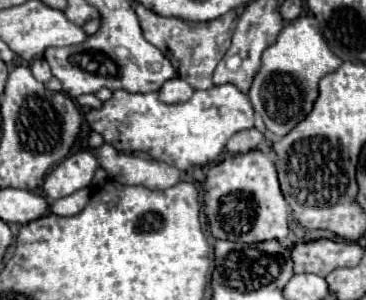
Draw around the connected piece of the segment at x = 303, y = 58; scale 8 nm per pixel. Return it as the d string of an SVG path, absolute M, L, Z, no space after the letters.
M299 16L287 22L277 42L263 52L261 70L257 72L249 90L249 100L255 112L261 114L267 130L279 138L291 132L311 112L319 94L319 80L339 66L341 60L323 40L315 16Z

